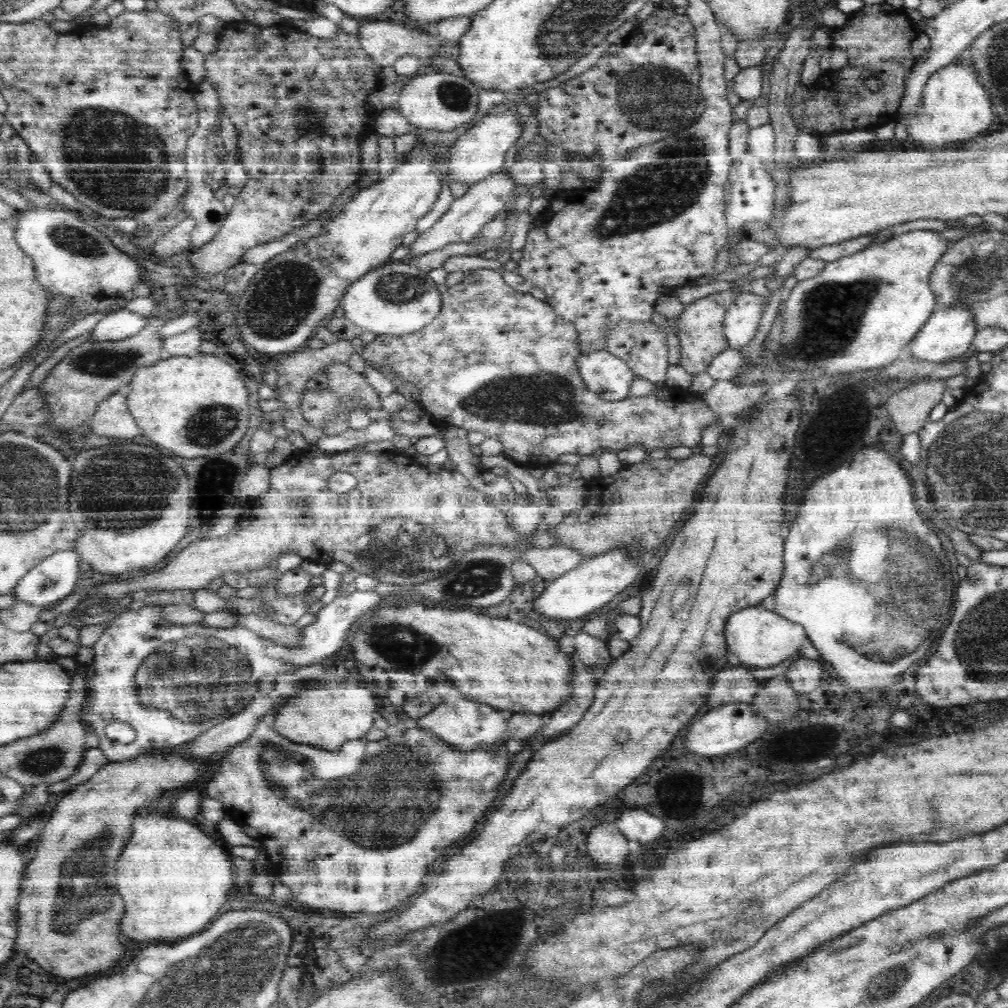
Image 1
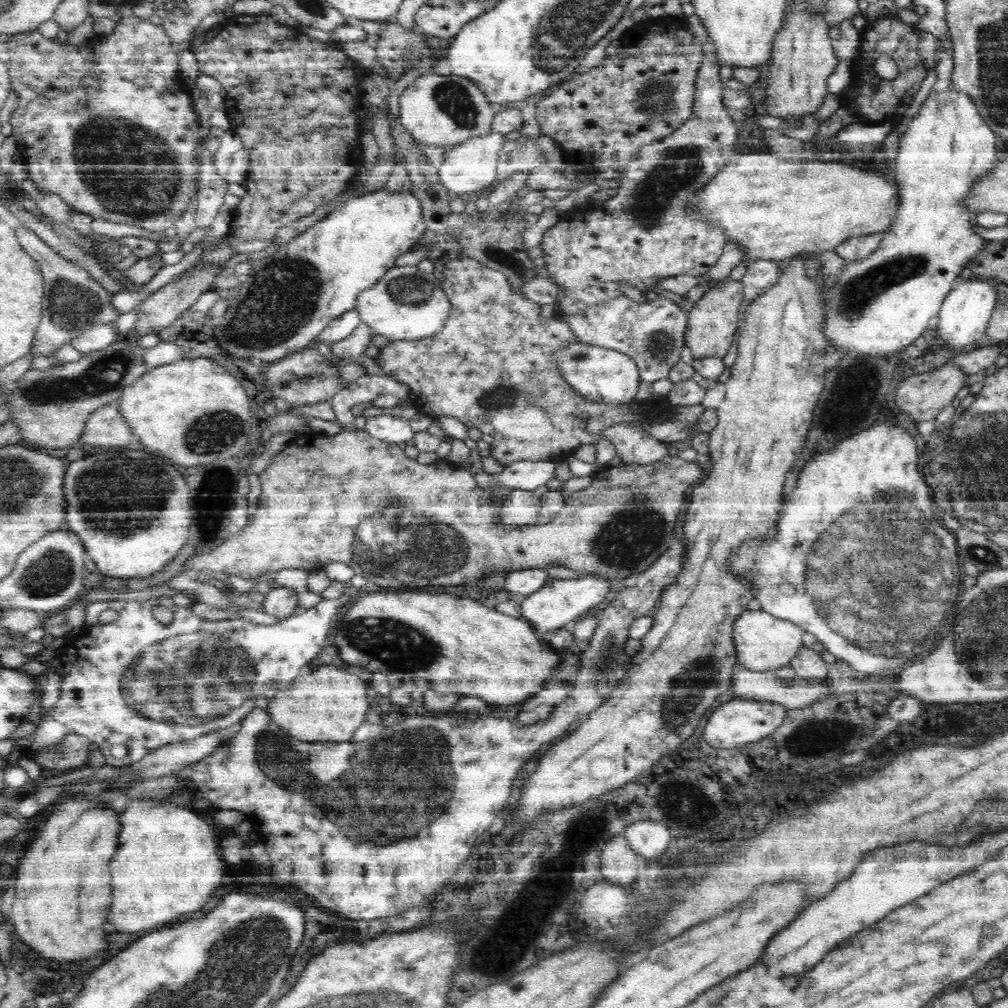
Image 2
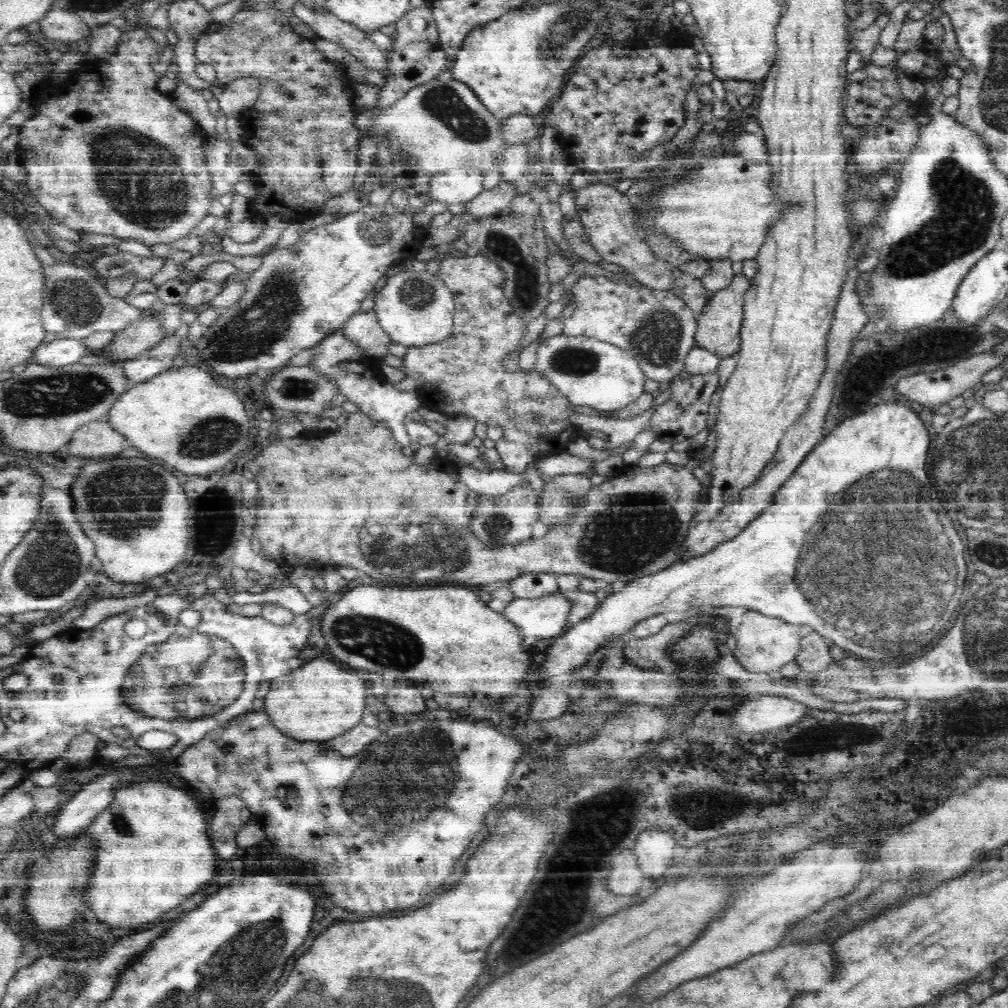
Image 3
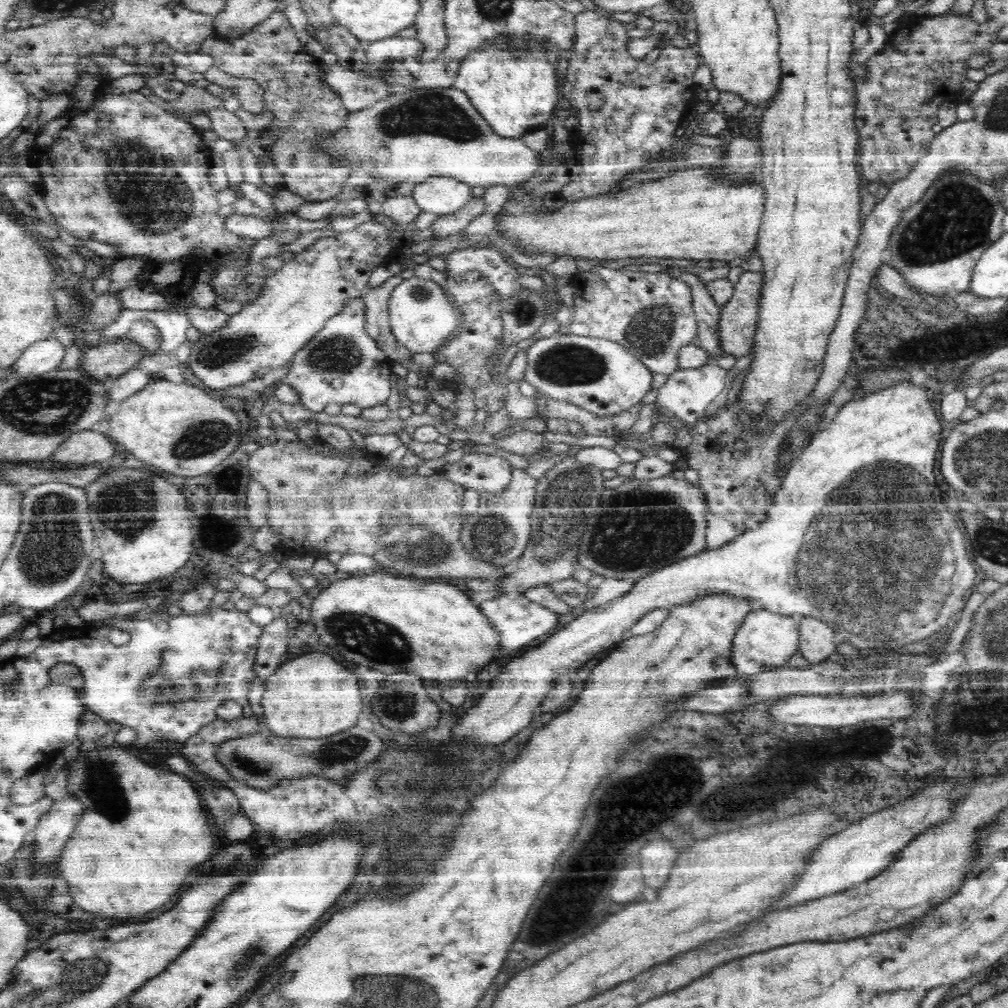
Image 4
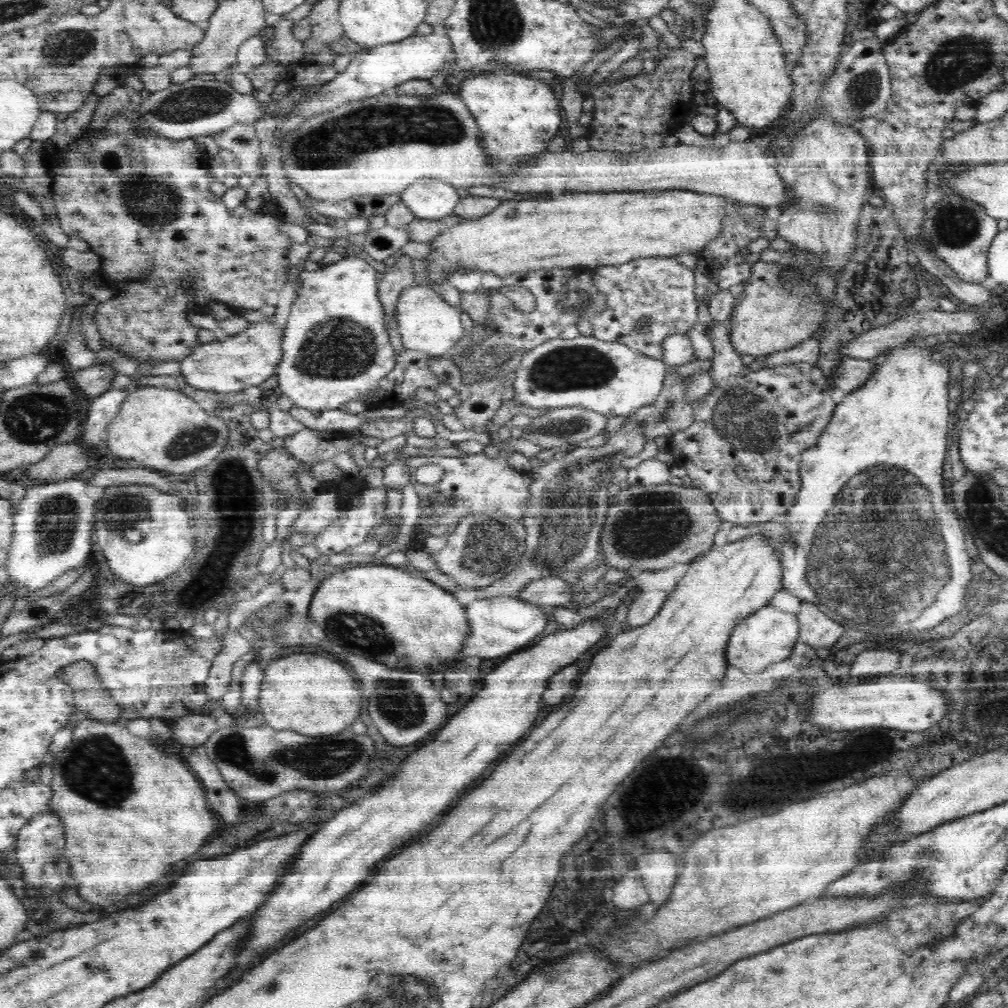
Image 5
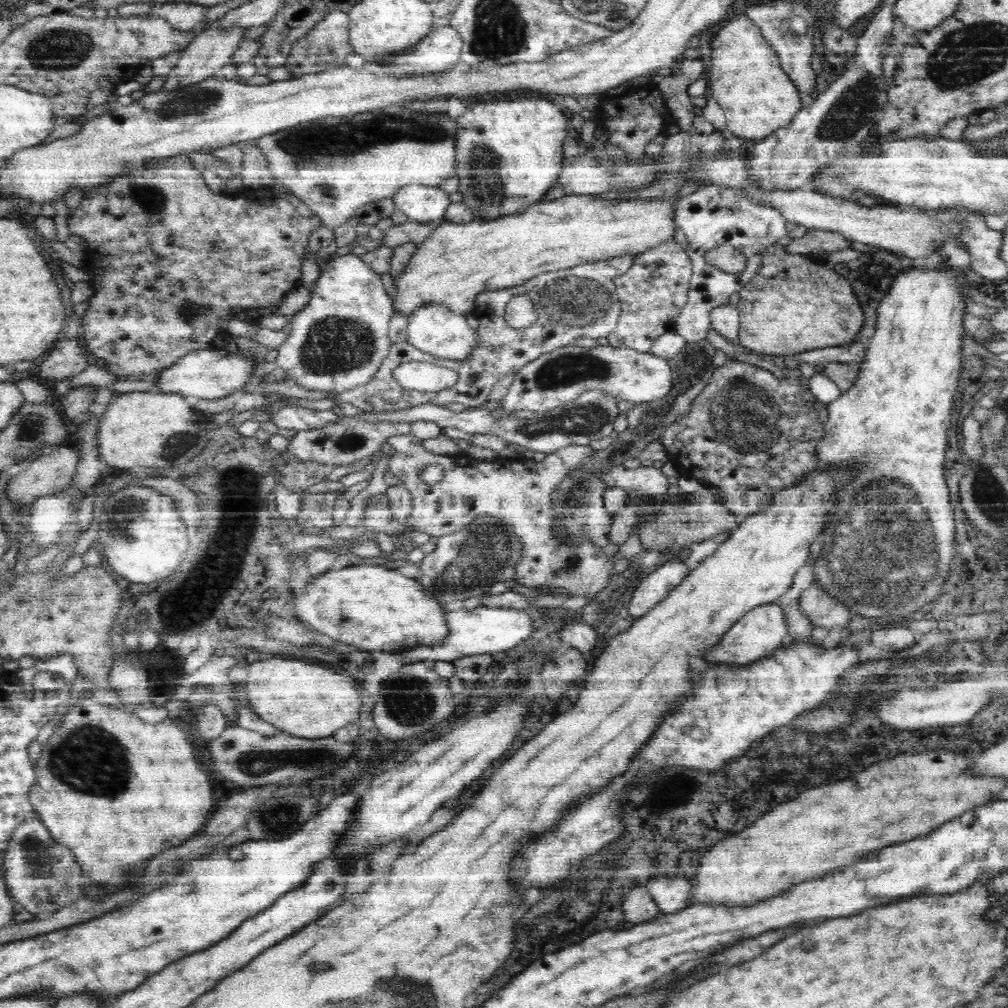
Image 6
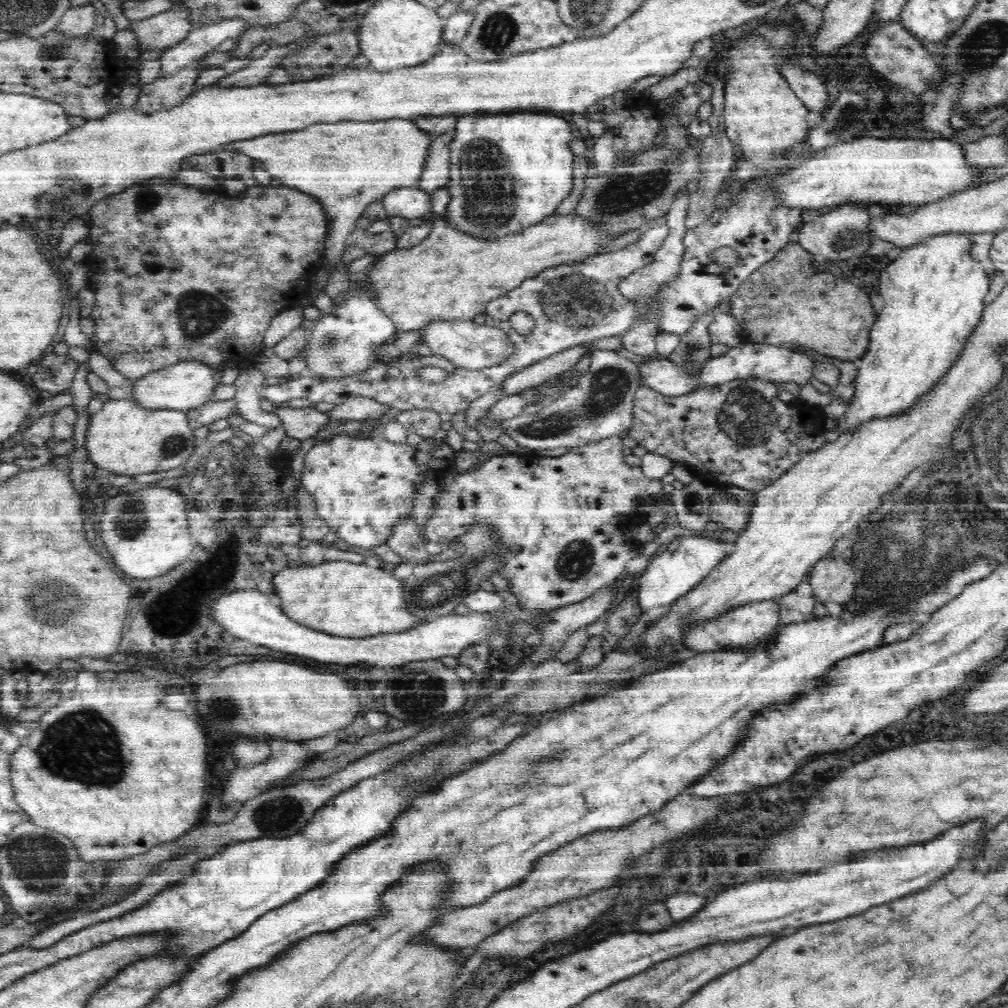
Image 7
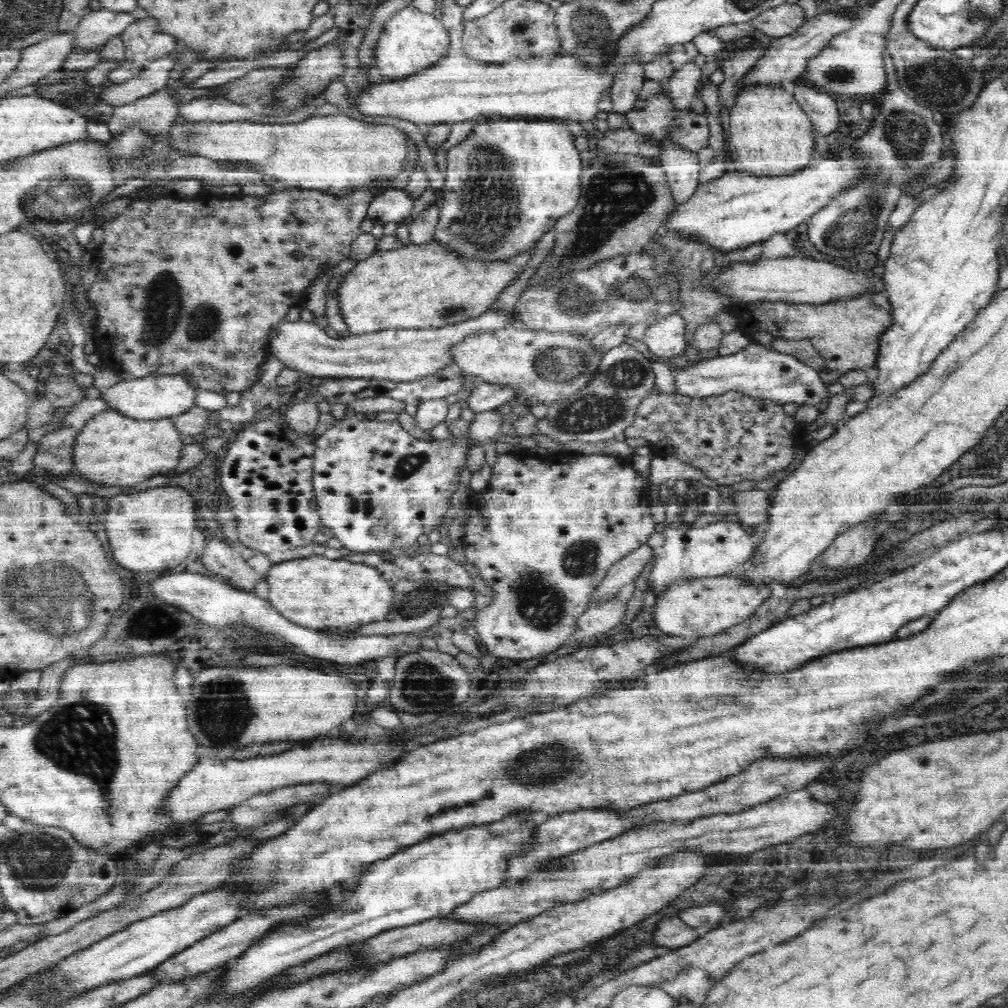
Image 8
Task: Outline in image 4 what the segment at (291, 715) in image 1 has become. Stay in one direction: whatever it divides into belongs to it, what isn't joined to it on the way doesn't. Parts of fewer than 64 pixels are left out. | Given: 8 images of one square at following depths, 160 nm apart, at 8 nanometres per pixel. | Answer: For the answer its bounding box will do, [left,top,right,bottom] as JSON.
[261,652,362,738]

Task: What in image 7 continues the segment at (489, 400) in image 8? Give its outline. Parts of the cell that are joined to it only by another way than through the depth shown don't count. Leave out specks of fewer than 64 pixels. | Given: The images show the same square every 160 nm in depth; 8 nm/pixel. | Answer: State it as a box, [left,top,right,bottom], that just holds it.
[499,343,592,395]

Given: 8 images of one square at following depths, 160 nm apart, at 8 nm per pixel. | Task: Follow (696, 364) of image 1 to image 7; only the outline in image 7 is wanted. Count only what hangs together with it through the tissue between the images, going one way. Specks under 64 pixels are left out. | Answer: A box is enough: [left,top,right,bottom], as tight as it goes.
[725,241,878,361]

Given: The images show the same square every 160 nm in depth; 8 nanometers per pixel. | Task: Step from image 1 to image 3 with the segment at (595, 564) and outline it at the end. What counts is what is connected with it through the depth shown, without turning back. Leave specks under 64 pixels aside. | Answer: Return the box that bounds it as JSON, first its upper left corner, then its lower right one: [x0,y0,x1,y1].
[501,592,573,640]

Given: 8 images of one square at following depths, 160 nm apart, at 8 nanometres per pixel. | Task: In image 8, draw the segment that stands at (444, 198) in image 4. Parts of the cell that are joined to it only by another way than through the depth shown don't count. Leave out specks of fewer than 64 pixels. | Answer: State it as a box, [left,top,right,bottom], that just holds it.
[367,189,414,224]

